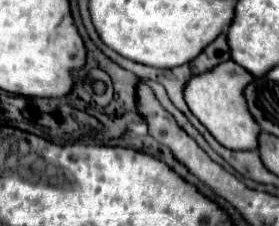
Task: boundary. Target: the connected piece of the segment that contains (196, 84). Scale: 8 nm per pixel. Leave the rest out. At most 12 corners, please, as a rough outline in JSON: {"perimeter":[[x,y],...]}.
{"perimeter":[[226,61],[188,81],[186,101],[232,151],[258,149],[244,89],[254,79]]}

